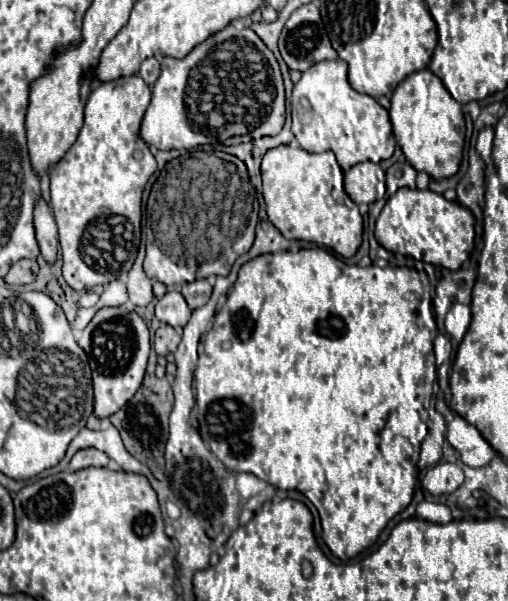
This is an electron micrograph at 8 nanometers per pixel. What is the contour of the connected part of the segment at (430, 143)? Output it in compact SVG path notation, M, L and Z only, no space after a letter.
M428 68L418 70L410 76L406 76L394 90L392 98L390 98L390 122L392 122L392 131L396 136L398 146L402 148L408 164L412 168L416 168L418 172L426 172L430 178L450 178L458 172L460 162L462 162L462 148L464 148L464 136L466 136L466 128L464 128L464 114L462 114L462 106L452 100L452 94L444 88L442 80L438 76L434 76Z

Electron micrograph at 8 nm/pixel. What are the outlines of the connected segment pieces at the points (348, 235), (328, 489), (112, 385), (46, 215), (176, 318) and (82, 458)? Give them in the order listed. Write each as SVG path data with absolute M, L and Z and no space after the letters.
M278 146L262 158L264 202L270 222L288 240L314 242L344 258L352 258L363 239L363 219L358 204L344 190L344 172L332 151L310 154L302 148Z
M318 246L298 252L262 254L240 268L238 280L234 288L228 292L226 304L216 312L214 324L208 330L204 348L200 352L194 378L196 378L198 426L202 440L218 456L218 460L222 460L222 464L228 470L250 472L280 490L304 492L306 498L318 510L322 538L326 546L340 560L350 560L358 556L364 548L368 548L380 536L388 520L410 504L414 494L418 452L428 433L429 415L424 404L432 398L432 388L437 378L433 341L438 330L432 310L431 287L427 282L429 282L427 274L414 268L391 265L378 268L376 264L371 264L368 268L348 266L346 262L342 262L340 258Z
M102 308L84 328L78 344L88 354L88 362L92 368L94 416L100 420L108 418L118 412L142 384L150 352L148 328L144 320L128 308Z
M42 196L38 198L36 208L34 208L34 230L36 230L36 238L40 244L42 256L48 262L54 262L56 250L58 250L58 230L56 230L52 208L50 208L48 200L44 200Z
M168 290L158 302L156 302L156 318L160 322L166 322L170 326L184 326L190 320L192 310L188 308L184 296L178 290Z
M84 448L84 450L78 450L74 454L74 458L70 460L70 472L76 472L76 470L82 470L82 468L88 468L88 466L106 466L108 464L108 456L96 448Z

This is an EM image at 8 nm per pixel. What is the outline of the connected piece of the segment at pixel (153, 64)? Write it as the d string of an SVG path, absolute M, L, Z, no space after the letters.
M146 58L146 60L142 62L138 74L140 74L142 80L152 88L154 82L156 82L156 78L158 78L158 74L160 74L160 62L158 62L156 58Z

